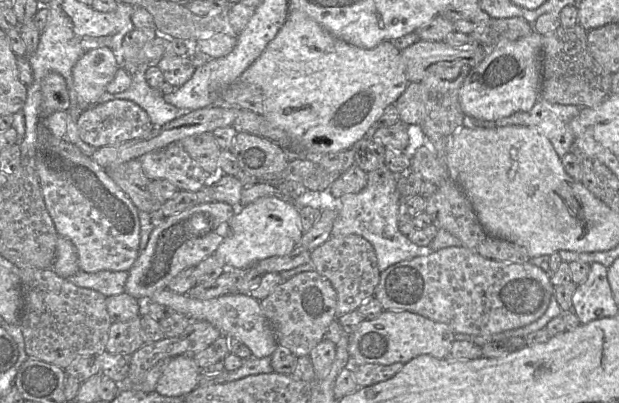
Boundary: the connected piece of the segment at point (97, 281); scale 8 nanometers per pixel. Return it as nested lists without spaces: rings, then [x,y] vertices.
[[[80,270],[67,280],[78,287],[92,289],[105,297],[112,297],[125,293],[128,276],[129,272],[126,271],[87,273]]]

